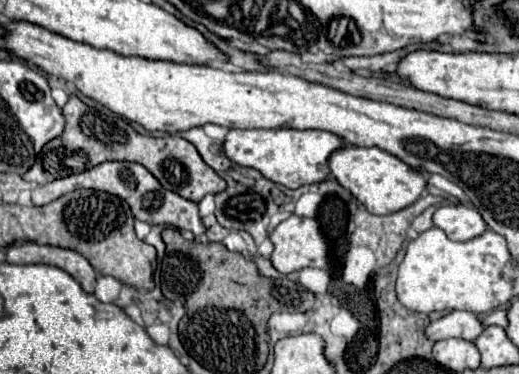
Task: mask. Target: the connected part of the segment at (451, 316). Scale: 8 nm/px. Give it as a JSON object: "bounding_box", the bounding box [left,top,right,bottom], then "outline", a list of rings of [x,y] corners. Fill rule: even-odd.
{"bounding_box":[425,312,485,342],"outline":[[[449,312],[447,316],[433,320],[427,328],[425,328],[425,336],[433,342],[439,340],[447,340],[447,338],[463,338],[463,340],[473,340],[477,338],[477,334],[481,334],[485,328],[483,324],[477,320],[477,316],[473,312]]]}

